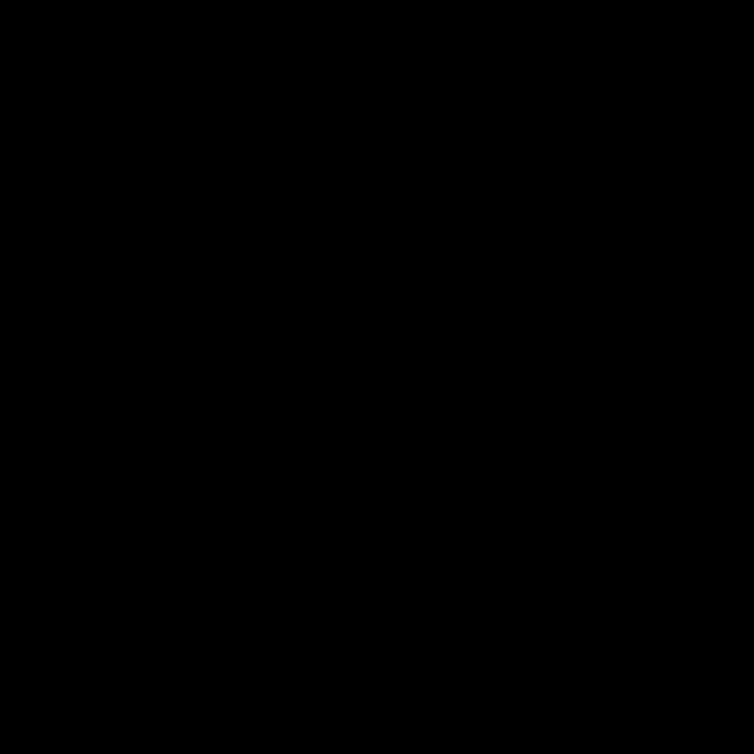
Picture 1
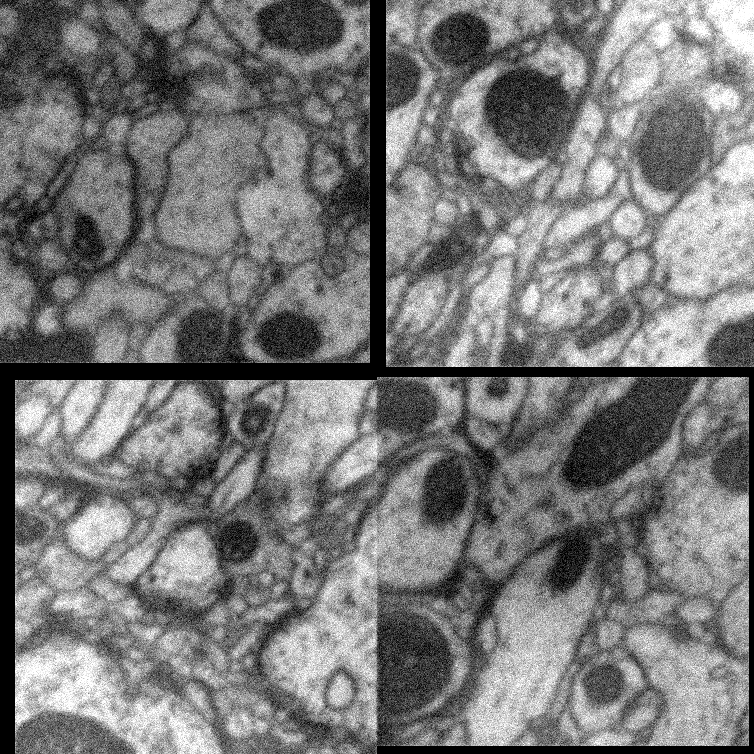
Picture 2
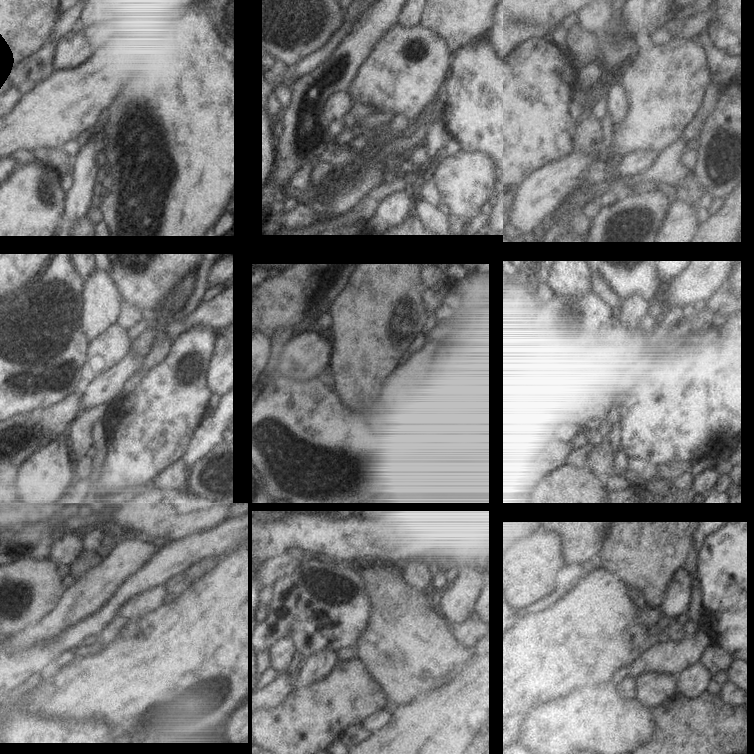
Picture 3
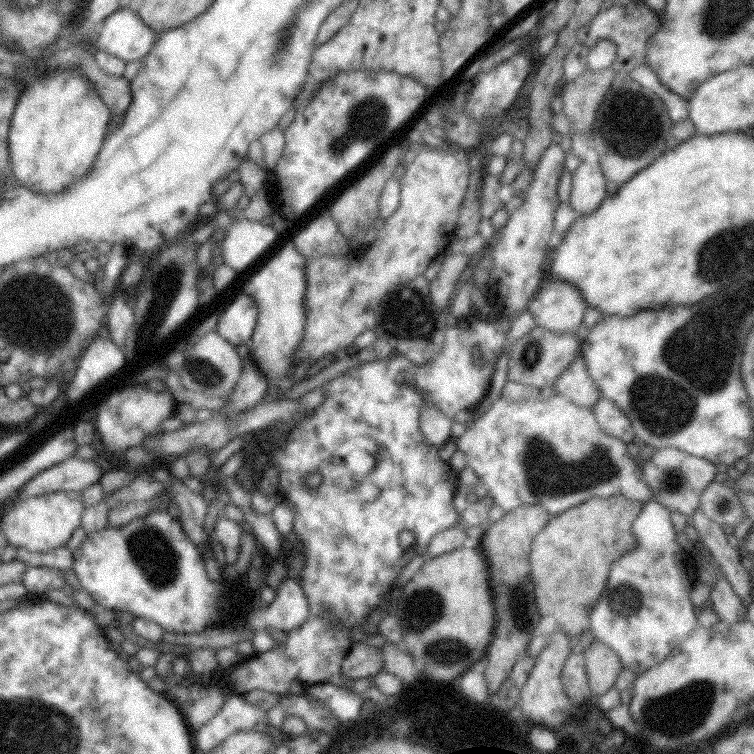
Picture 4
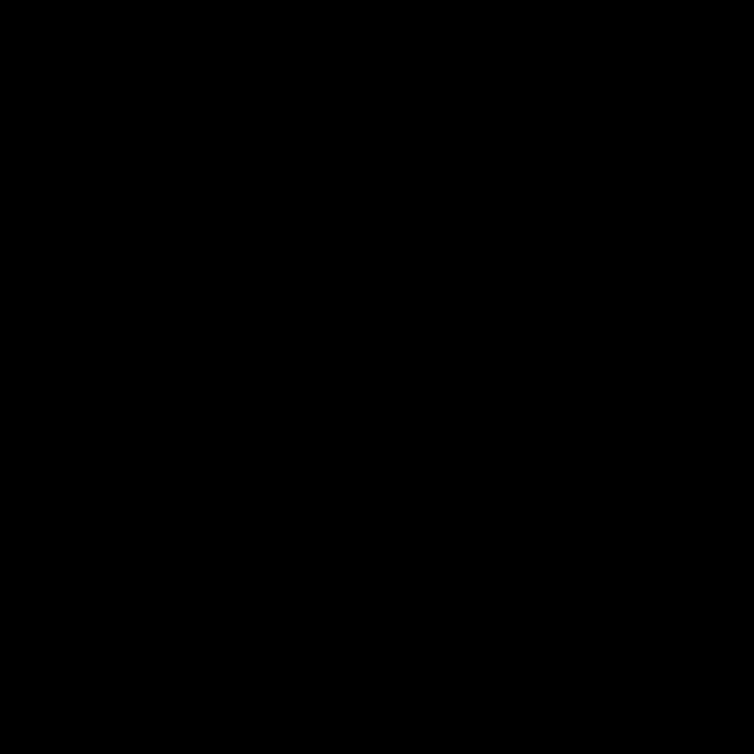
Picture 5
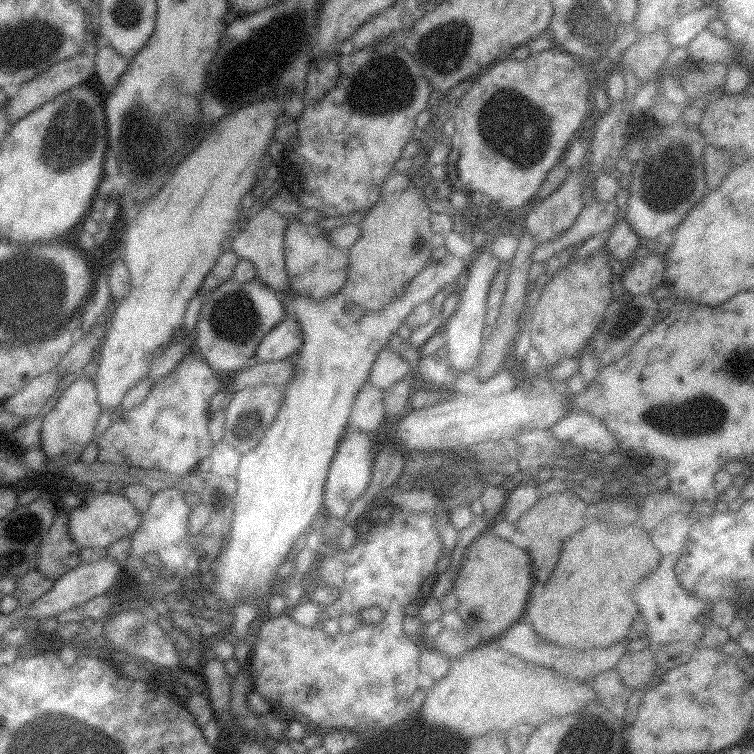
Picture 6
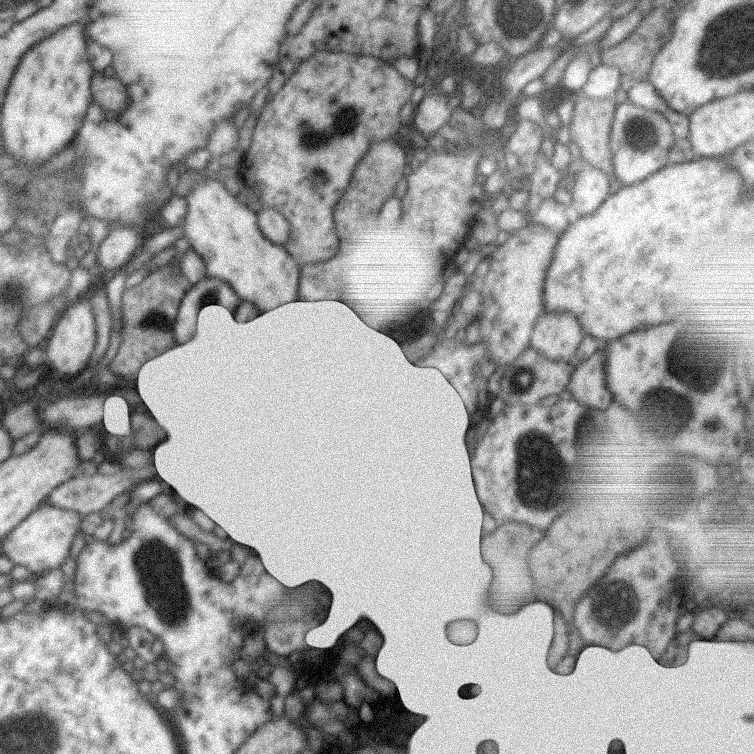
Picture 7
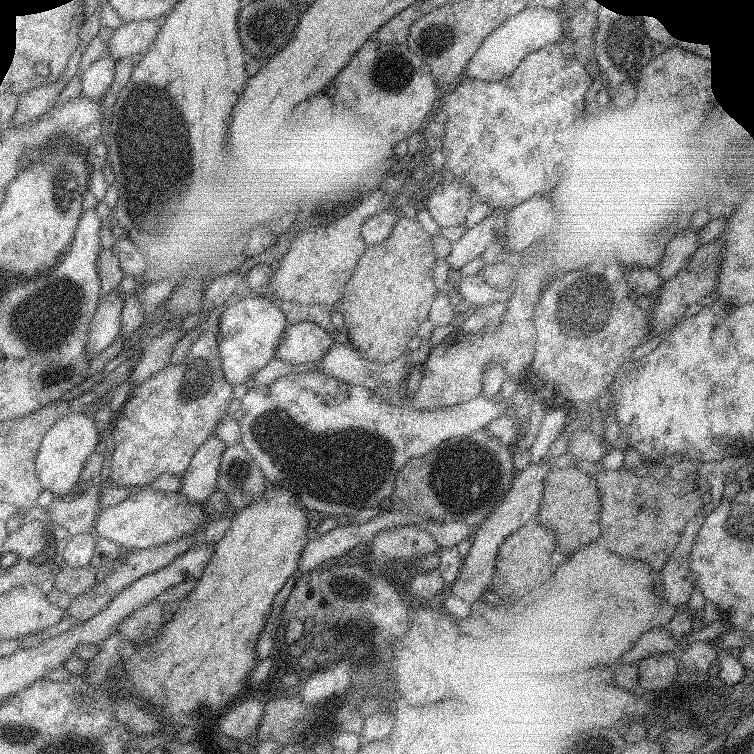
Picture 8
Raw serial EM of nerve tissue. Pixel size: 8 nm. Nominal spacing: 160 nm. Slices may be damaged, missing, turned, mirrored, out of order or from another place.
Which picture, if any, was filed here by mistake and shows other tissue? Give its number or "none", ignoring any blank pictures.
none

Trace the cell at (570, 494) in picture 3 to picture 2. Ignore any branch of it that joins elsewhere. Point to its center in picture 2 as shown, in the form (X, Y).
(151, 138)

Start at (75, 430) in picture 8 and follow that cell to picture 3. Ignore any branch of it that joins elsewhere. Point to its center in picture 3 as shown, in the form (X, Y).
(43, 479)

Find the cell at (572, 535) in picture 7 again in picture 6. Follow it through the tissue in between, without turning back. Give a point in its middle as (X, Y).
(589, 604)

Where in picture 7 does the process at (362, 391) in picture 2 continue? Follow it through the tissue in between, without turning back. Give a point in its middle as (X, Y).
(227, 234)

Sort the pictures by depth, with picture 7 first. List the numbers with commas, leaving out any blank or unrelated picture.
7, 4, 2, 6, 8, 3

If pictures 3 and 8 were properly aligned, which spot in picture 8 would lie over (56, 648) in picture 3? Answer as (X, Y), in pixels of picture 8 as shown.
(60, 660)

